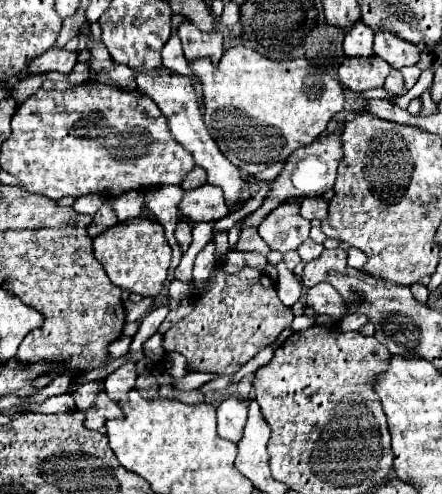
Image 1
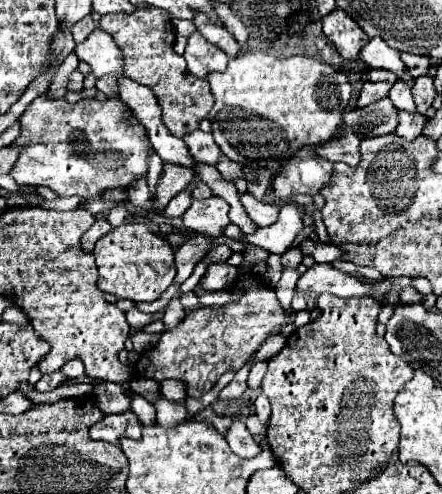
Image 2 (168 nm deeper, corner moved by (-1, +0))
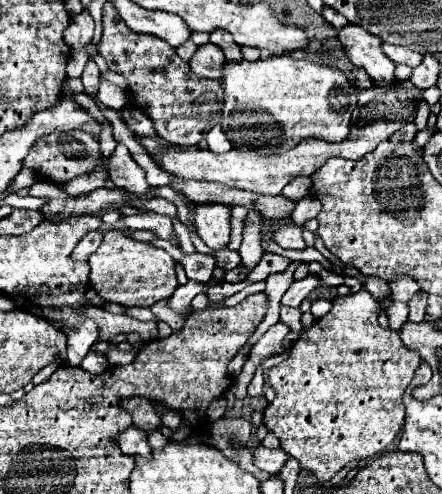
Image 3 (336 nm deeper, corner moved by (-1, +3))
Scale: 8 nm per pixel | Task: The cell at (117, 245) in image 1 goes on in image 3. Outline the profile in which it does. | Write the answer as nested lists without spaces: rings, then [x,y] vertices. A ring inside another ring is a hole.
[[[118,230],[104,234],[100,248],[88,258],[88,264],[90,264],[88,276],[90,286],[98,292],[98,296],[104,298],[106,302],[122,304],[126,308],[130,306],[150,308],[152,304],[170,298],[172,292],[178,288],[174,272],[176,262],[166,250],[154,248],[148,242],[136,242],[128,234]]]

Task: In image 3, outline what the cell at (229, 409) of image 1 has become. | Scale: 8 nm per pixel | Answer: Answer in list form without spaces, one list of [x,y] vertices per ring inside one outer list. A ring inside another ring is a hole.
[[[264,446],[254,448],[254,464],[260,470],[266,470],[270,474],[278,474],[286,464],[286,460],[288,460],[288,454],[284,454],[282,448],[278,450],[266,450]]]

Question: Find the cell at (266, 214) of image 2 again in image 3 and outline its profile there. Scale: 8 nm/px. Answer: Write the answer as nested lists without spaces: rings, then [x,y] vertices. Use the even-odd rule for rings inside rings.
[[[274,222],[272,238],[286,250],[306,250],[302,228],[294,222]]]

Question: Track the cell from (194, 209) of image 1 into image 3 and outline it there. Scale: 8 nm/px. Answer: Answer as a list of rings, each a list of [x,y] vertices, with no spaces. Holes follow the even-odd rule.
[[[224,204],[196,206],[196,234],[212,250],[226,248],[230,242],[230,214]]]

